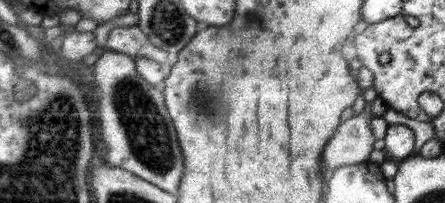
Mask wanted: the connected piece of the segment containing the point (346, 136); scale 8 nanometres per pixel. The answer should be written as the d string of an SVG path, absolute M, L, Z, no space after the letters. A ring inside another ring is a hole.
M367 104L360 115L340 122L322 153L324 175L328 176L336 167L355 165L369 158L376 140L370 126L371 119L375 116L371 114Z

